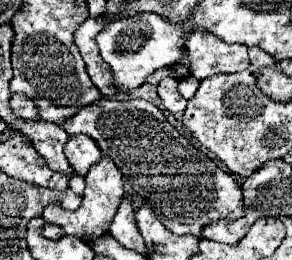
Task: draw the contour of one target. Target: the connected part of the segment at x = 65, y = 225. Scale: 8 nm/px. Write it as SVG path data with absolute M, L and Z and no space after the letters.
M102 157L84 177L86 179L86 189L82 195L82 205L78 207L78 211L62 211L60 207L46 207L46 213L42 215L44 221L48 223L56 223L58 227L62 227L64 235L74 235L78 239L82 239L84 243L90 243L92 238L99 237L107 232L114 218L114 213L124 197L124 177L118 171L118 167L108 159Z

